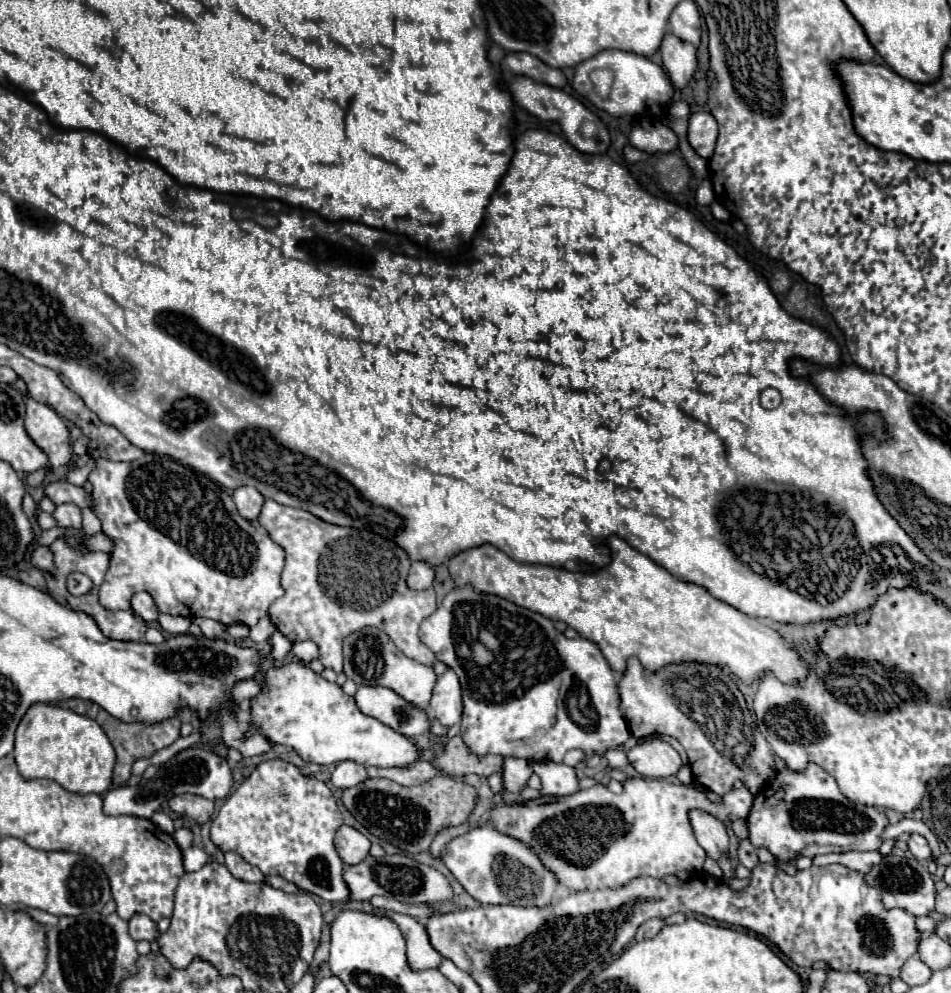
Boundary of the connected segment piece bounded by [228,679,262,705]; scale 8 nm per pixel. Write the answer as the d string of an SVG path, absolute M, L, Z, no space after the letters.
M254 679L238 682L228 690L235 703L239 705L244 699L250 699L261 692L262 685Z

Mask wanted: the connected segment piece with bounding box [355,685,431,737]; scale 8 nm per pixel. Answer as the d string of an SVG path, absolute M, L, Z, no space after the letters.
M361 685L355 693L355 703L361 713L375 717L405 737L423 735L431 727L425 711L419 711L415 705L407 703L387 687Z

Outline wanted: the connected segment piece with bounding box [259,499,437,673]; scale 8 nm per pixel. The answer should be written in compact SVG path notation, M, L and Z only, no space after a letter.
M267 499L263 511L259 515L259 525L269 533L269 537L285 551L285 567L281 573L281 585L285 593L273 601L269 607L269 619L273 625L289 639L289 641L305 641L311 639L319 645L319 661L333 669L335 673L343 671L343 639L363 627L377 627L387 633L393 643L411 659L433 665L435 655L433 651L421 643L419 639L419 625L437 609L437 599L433 587L423 591L411 591L405 583L407 571L411 561L401 547L395 543L369 533L369 531L355 531L351 527L339 527L313 517L311 513L295 507L285 507Z

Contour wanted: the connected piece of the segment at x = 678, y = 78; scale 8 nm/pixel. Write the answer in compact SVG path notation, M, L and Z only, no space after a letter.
M667 33L661 45L661 57L673 87L685 89L697 71L697 47L683 43L681 39L675 39L675 35Z

